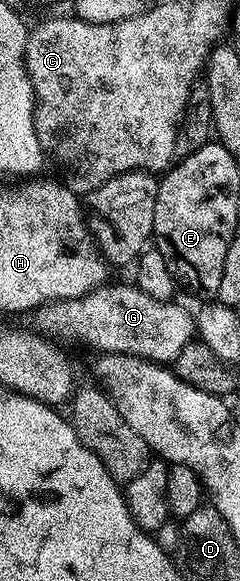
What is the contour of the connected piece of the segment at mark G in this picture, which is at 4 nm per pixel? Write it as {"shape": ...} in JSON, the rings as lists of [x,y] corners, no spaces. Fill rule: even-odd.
{"shape":[[[109,283],[81,297],[71,297],[68,301],[54,301],[47,305],[41,305],[34,313],[34,317],[36,317],[34,329],[40,335],[56,335],[52,333],[61,333],[64,337],[76,335],[90,348],[96,349],[97,354],[129,353],[135,357],[144,357],[147,361],[175,363],[178,355],[182,355],[184,348],[193,344],[194,338],[197,336],[193,314],[187,313],[182,306],[176,304],[175,300],[150,299],[150,295],[146,295],[132,283],[128,283],[128,285]]]}

